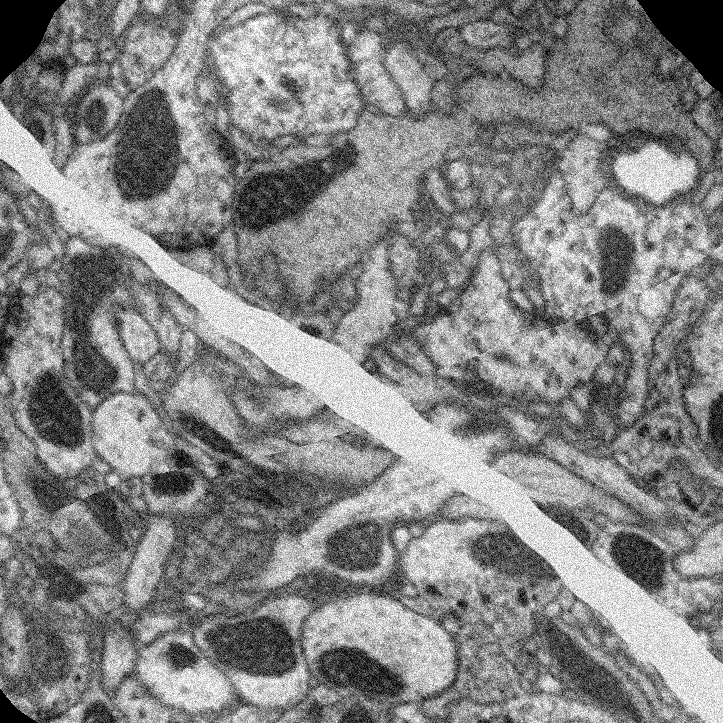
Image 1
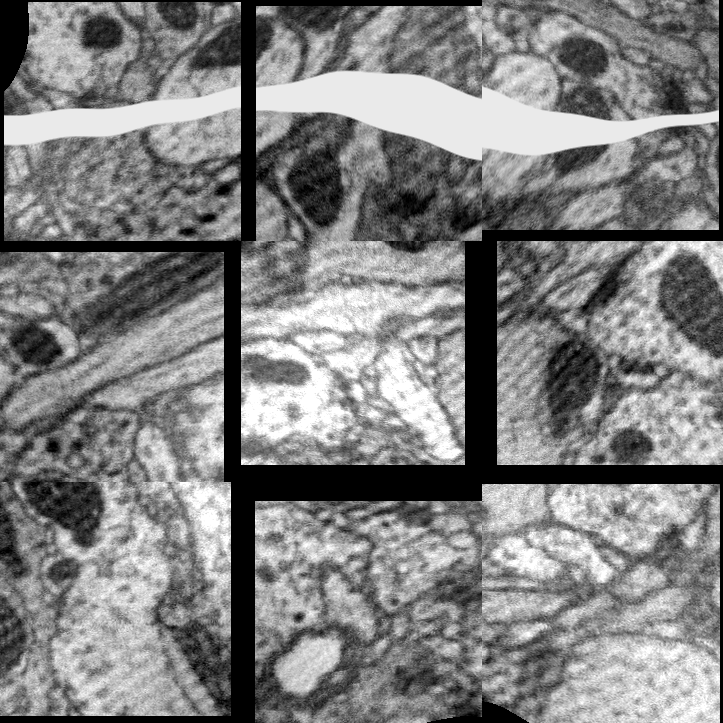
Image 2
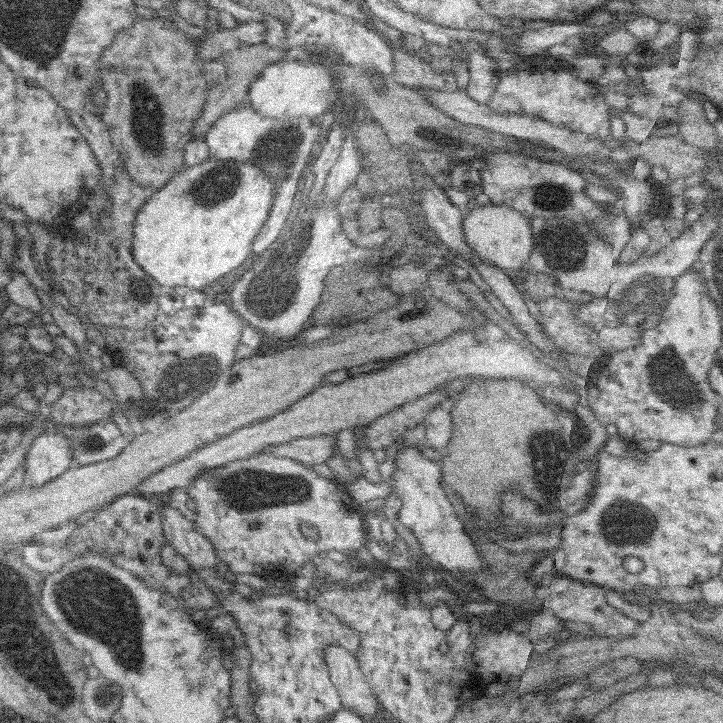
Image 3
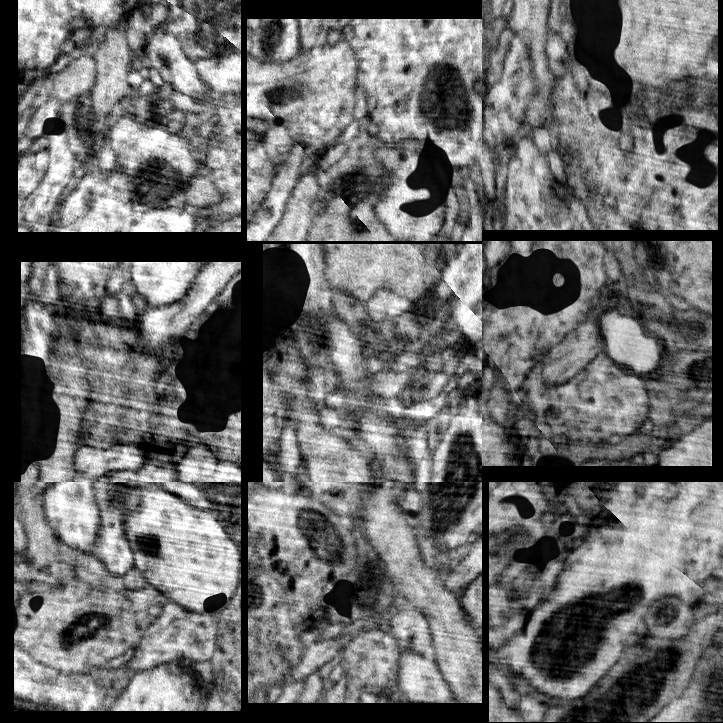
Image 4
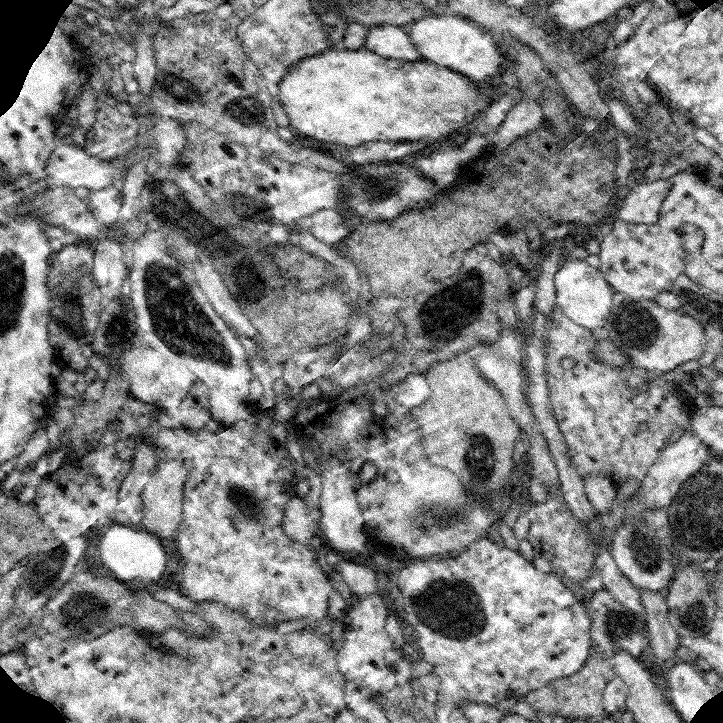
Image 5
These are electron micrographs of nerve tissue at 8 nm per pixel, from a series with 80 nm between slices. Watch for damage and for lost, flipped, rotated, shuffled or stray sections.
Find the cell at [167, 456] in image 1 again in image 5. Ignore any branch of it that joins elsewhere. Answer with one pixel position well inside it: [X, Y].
[583, 295]

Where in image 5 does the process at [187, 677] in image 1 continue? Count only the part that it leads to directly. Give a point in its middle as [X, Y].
[464, 46]

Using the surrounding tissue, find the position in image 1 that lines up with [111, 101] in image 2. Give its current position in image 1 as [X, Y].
[466, 718]

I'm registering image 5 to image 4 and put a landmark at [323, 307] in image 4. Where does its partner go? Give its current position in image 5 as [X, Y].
[448, 345]

